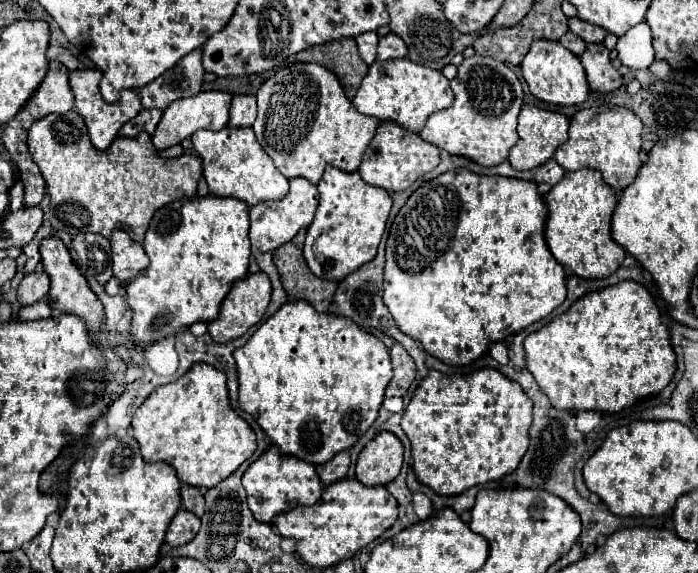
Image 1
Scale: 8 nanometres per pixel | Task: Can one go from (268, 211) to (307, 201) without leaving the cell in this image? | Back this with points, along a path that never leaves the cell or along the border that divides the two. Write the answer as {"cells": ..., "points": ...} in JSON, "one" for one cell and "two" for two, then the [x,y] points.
{"cells":"one","points":[[281,223],[301,198]]}

